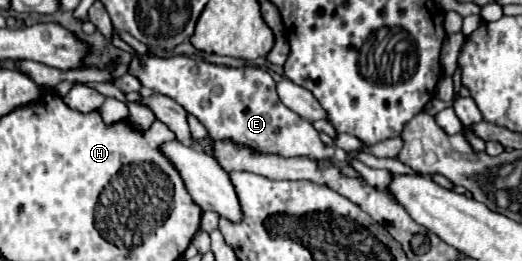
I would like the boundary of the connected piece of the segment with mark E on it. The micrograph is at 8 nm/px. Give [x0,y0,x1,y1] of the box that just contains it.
[129,56,335,164]

